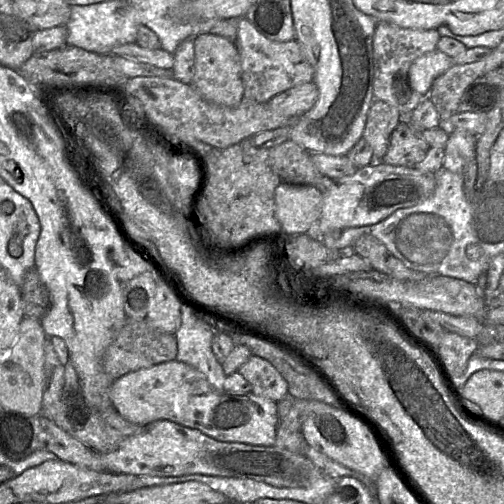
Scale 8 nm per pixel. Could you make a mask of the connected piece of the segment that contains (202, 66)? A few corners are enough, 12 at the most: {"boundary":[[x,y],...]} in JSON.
{"boundary":[[209,33],[193,41],[191,85],[226,107],[244,100],[236,41]]}

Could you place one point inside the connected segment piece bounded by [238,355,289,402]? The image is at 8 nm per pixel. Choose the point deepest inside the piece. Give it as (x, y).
(266, 381)

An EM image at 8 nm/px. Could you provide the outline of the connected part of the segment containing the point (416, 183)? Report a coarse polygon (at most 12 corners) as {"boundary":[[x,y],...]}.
{"boundary":[[375,160],[333,179],[305,234],[379,223],[430,197],[435,172]]}

